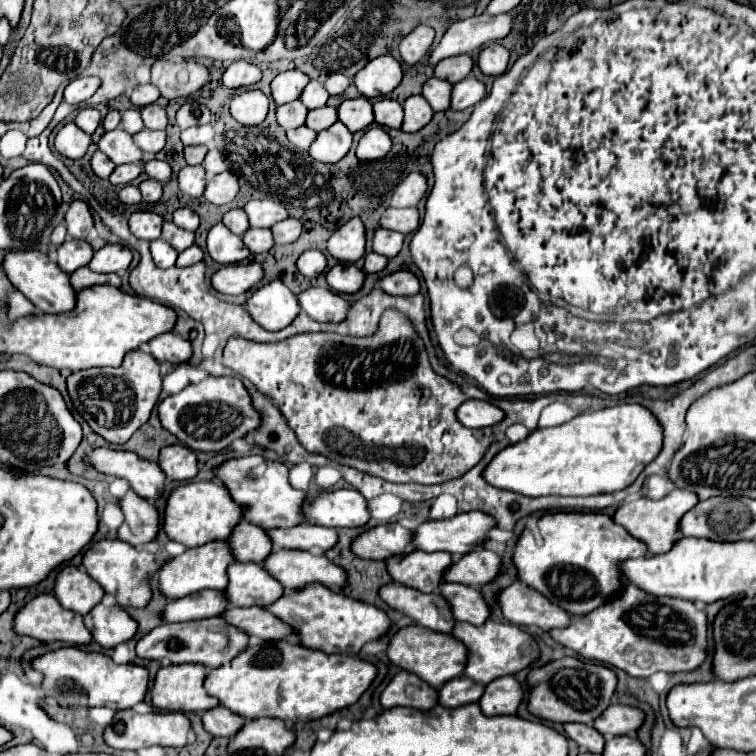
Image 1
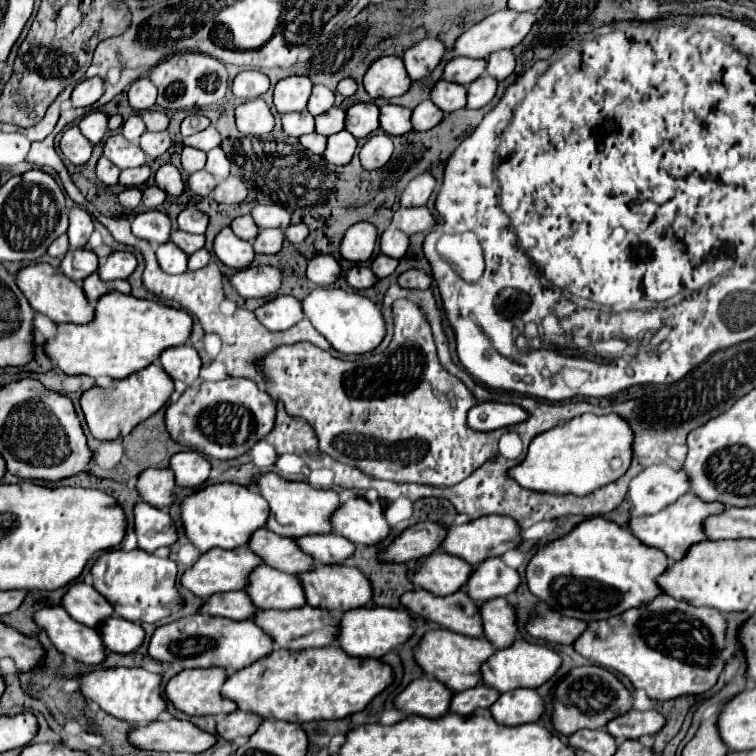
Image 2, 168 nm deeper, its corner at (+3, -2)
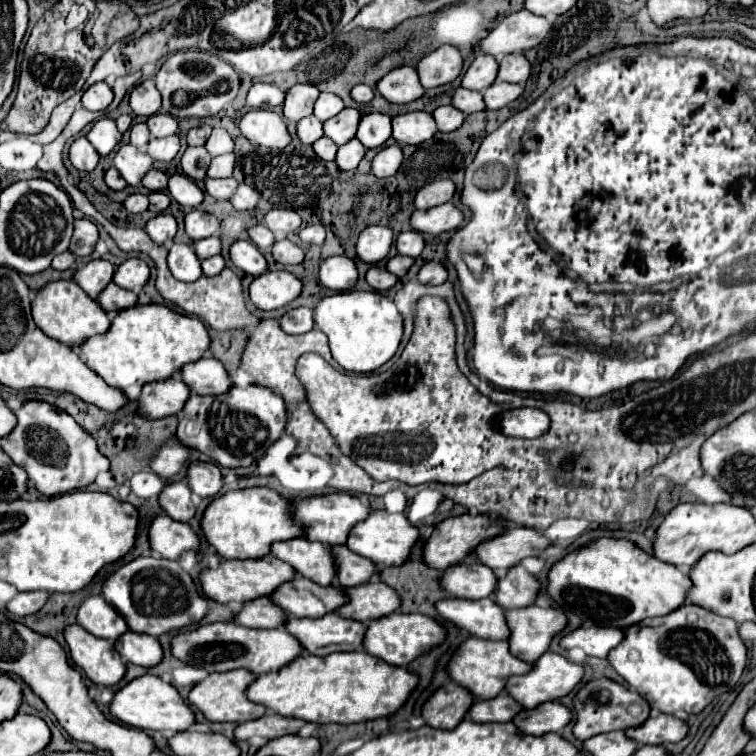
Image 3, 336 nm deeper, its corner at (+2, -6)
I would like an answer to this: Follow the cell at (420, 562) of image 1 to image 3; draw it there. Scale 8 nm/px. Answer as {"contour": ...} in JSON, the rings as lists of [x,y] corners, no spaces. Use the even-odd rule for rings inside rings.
{"contour":[[[464,561],[446,569],[440,585],[444,587],[448,597],[484,599],[494,593],[496,581],[498,577],[490,567],[480,565],[480,561]]]}

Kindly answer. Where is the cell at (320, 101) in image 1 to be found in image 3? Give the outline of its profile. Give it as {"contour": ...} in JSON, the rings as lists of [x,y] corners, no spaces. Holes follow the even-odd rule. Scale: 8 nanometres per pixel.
{"contour":[[[320,93],[318,101],[316,101],[316,107],[314,107],[314,115],[320,119],[320,121],[328,121],[330,117],[336,117],[338,111],[344,109],[344,103],[338,95],[334,93]]]}

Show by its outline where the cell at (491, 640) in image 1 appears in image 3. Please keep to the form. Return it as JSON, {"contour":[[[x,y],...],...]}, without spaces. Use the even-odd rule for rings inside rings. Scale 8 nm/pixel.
{"contour":[[[548,651],[534,663],[534,669],[528,675],[510,677],[506,683],[506,693],[512,695],[516,701],[520,701],[526,709],[534,709],[546,701],[560,701],[562,697],[574,691],[574,687],[582,681],[582,677],[584,677],[584,665],[572,663],[566,657]]]}

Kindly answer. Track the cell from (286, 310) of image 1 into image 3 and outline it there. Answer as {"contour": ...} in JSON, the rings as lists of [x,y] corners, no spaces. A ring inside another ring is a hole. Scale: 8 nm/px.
{"contour":[[[298,307],[294,311],[288,311],[280,319],[280,325],[286,333],[294,333],[294,335],[308,333],[314,329],[314,311],[308,307]]]}

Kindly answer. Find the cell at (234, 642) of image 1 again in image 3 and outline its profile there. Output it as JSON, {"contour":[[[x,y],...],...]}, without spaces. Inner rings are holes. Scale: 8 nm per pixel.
{"contour":[[[212,623],[200,625],[192,631],[178,633],[172,641],[172,653],[190,665],[202,667],[208,673],[212,671],[232,671],[232,669],[248,669],[254,675],[278,671],[290,661],[302,655],[302,647],[296,637],[290,637],[286,629],[250,629],[238,623]]]}

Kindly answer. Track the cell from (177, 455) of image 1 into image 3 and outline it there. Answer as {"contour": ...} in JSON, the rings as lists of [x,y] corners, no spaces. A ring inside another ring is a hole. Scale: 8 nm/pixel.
{"contour":[[[192,461],[192,465],[188,467],[188,483],[190,489],[202,499],[216,497],[224,485],[218,465],[204,461]]]}

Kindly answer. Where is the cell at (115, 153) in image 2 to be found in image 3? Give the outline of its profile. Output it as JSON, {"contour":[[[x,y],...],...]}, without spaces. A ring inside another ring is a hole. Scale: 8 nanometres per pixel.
{"contour":[[[120,145],[114,157],[114,167],[120,171],[120,175],[126,179],[128,185],[140,187],[142,177],[150,171],[154,159],[148,153],[142,153],[134,145]]]}

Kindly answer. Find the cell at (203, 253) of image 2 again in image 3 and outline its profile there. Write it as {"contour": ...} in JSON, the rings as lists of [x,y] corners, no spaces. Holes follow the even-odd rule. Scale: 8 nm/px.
{"contour":[[[220,255],[202,261],[202,271],[204,271],[204,275],[210,275],[210,277],[212,277],[212,275],[218,275],[224,267],[226,267],[226,261],[224,261],[224,257],[220,257]]]}

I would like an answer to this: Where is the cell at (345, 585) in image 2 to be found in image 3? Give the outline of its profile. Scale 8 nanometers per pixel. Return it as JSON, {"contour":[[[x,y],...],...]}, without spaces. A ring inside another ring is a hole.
{"contour":[[[380,579],[346,589],[346,593],[352,599],[336,611],[346,619],[370,623],[372,619],[380,619],[398,611],[398,593],[394,593],[394,589],[390,589]]]}

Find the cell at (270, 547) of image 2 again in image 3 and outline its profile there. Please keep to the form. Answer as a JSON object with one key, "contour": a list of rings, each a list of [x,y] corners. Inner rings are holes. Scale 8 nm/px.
{"contour":[[[290,539],[274,543],[272,555],[290,563],[298,575],[318,585],[332,585],[336,577],[334,557],[330,557],[330,547],[324,543],[308,539]]]}

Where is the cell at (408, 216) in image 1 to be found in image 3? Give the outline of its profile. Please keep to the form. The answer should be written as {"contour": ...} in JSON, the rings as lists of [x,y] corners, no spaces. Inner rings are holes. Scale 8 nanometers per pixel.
{"contour":[[[444,203],[444,205],[432,207],[432,209],[414,211],[414,215],[410,219],[414,231],[430,233],[430,235],[454,231],[460,227],[462,221],[464,221],[464,213],[454,203]]]}

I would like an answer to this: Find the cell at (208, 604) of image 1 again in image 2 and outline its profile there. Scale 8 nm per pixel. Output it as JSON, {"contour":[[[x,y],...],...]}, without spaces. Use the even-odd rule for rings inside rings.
{"contour":[[[245,591],[241,593],[217,593],[217,597],[209,597],[201,607],[199,613],[207,615],[219,615],[227,619],[247,619],[255,613],[255,607]]]}

